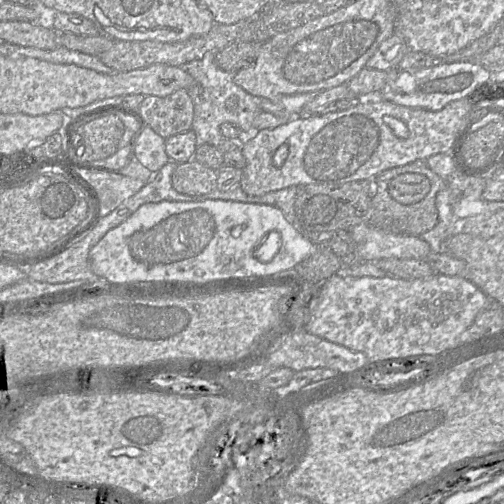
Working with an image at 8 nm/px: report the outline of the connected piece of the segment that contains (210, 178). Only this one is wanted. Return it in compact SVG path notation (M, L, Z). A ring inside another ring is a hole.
M194 160L179 164L172 175L174 189L185 195L204 195L217 189L216 170Z

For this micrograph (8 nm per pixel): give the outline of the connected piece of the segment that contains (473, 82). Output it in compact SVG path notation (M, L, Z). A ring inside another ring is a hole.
M457 62L451 64L440 64L417 71L401 71L398 69L396 77L385 85L380 94L383 99L398 105L422 108L429 111L443 109L451 102L462 98L479 96L482 99L489 98L489 95L496 95L496 91L491 91L489 79L491 72L482 65L471 62Z

